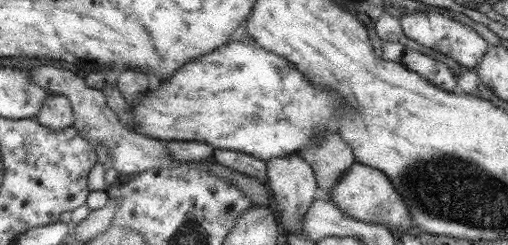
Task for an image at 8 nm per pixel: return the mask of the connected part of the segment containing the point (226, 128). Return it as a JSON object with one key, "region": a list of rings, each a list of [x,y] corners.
{"region":[[[250,40],[222,45],[218,53],[208,53],[206,57],[198,57],[198,61],[190,61],[190,65],[178,69],[178,73],[161,82],[156,91],[146,91],[130,109],[135,125],[132,130],[163,142],[204,142],[214,149],[241,151],[265,163],[273,157],[296,154],[298,150],[315,144],[326,128],[335,130],[335,109],[346,107],[342,106],[342,98],[334,90],[313,85],[308,76],[296,69],[298,67],[292,67],[290,62],[278,59],[276,54],[268,53]]]}

